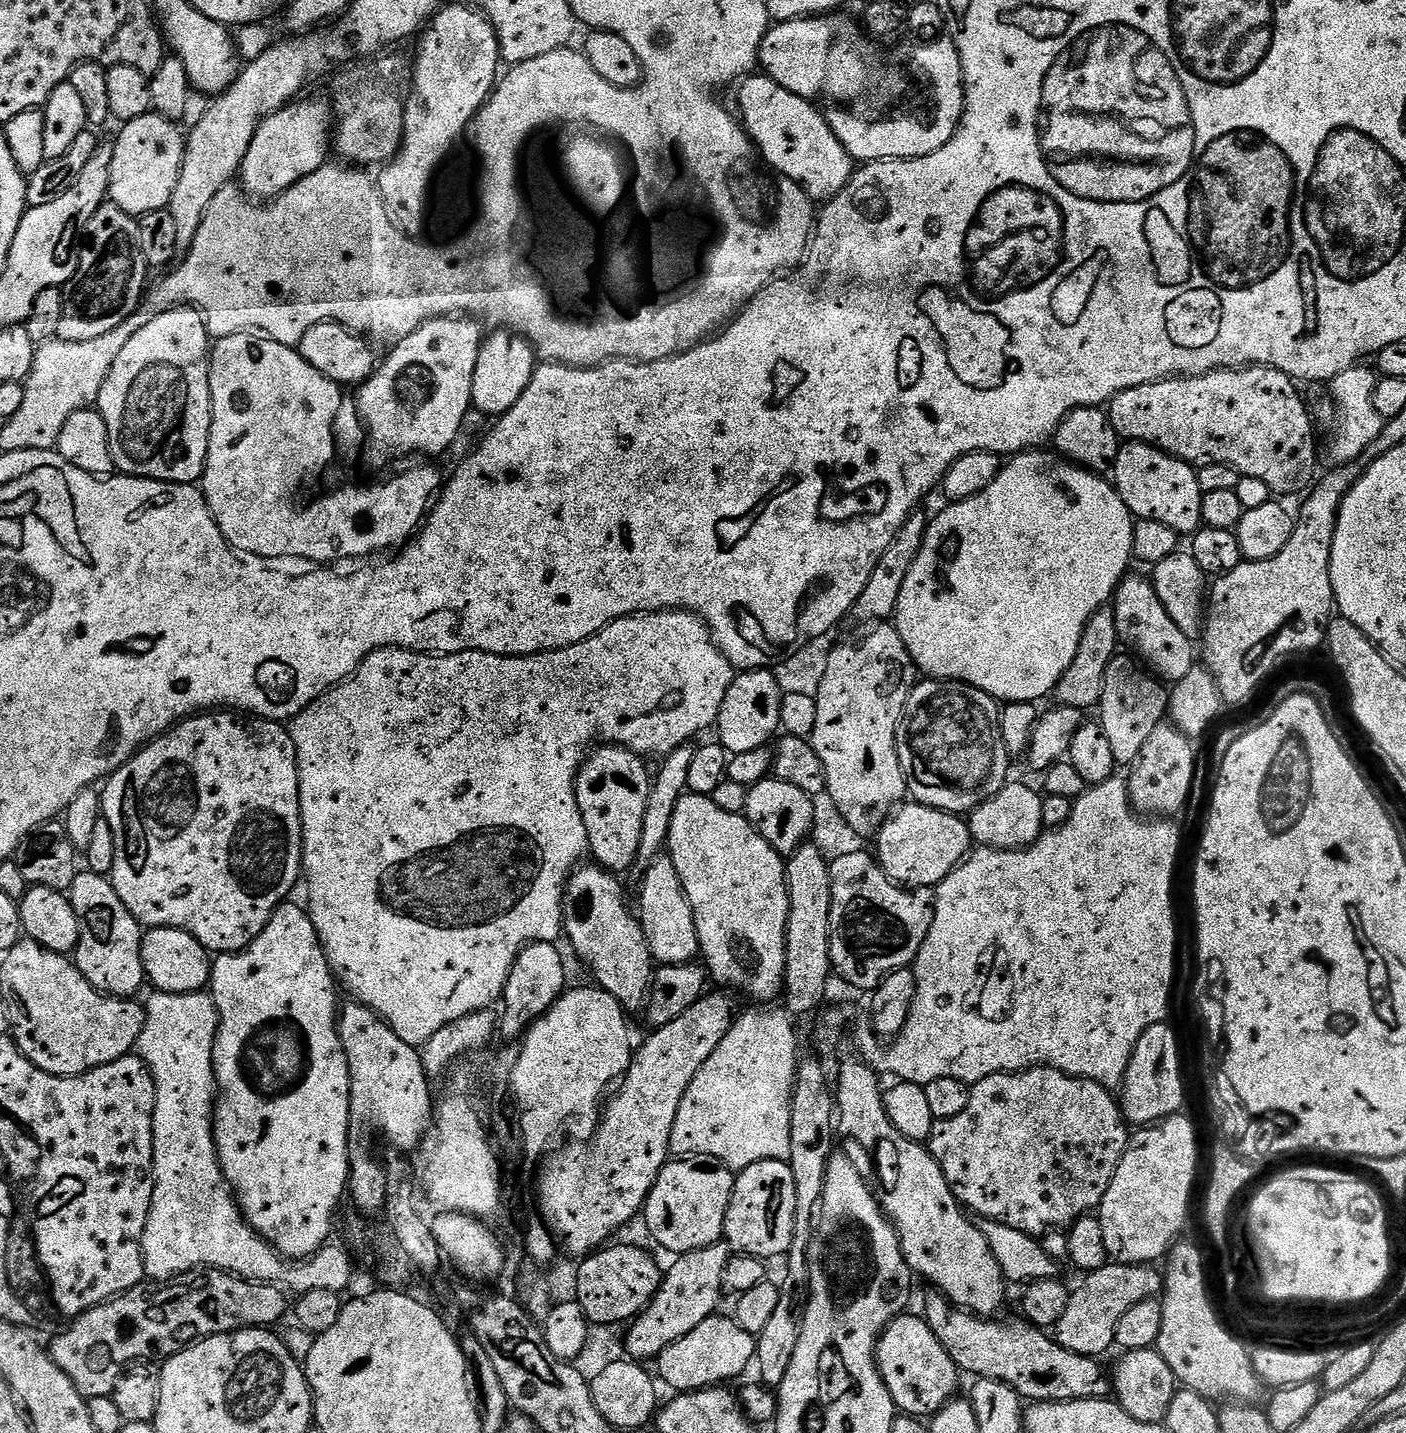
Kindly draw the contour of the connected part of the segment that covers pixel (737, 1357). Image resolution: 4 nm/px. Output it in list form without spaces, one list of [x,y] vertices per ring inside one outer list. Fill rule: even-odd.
[[[713,1314],[706,1318],[706,1322],[694,1326],[690,1334],[662,1350],[658,1357],[661,1376],[659,1379],[664,1379],[673,1388],[673,1393],[698,1392],[701,1388],[724,1386],[732,1382],[728,1380],[753,1367],[757,1337],[746,1334],[746,1330],[742,1330],[742,1326],[738,1326],[735,1319],[728,1317],[727,1320],[720,1315]]]

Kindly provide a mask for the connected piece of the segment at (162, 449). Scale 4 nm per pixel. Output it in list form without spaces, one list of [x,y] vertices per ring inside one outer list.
[[[177,306],[160,312],[138,334],[122,346],[122,354],[114,358],[114,366],[110,366],[110,374],[106,374],[106,382],[100,391],[98,411],[106,418],[106,431],[110,434],[110,454],[114,458],[117,469],[126,476],[140,476],[143,480],[161,480],[167,484],[196,484],[203,477],[204,463],[208,457],[210,442],[210,422],[212,421],[212,399],[210,398],[210,378],[208,377],[208,361],[210,359],[210,337],[204,329],[202,318],[194,308]]]

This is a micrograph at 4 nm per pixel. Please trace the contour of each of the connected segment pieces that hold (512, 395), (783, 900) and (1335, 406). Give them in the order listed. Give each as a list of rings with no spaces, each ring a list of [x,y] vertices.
[[[496,331],[484,337],[478,350],[478,362],[474,362],[472,379],[472,408],[484,416],[499,418],[507,414],[510,406],[522,398],[530,378],[538,367],[538,357],[532,351],[532,345],[523,337],[510,331]]]
[[[686,794],[678,802],[678,807],[674,810],[674,818],[670,822],[670,834],[668,835],[667,855],[671,856],[674,862],[674,870],[678,870],[678,878],[682,878],[682,886],[686,890],[686,898],[690,902],[690,910],[694,910],[694,926],[698,930],[698,942],[700,943],[700,956],[702,963],[708,970],[709,977],[716,980],[725,989],[733,993],[741,992],[744,996],[749,996],[752,1002],[772,1002],[784,991],[784,971],[786,970],[786,930],[788,929],[788,919],[790,918],[790,894],[788,893],[788,883],[786,882],[786,860],[779,852],[773,850],[770,842],[758,834],[758,830],[748,821],[747,816],[722,810],[712,801],[711,796],[697,796]]]
[[[1344,366],[1337,371],[1336,376],[1327,381],[1328,396],[1332,399],[1332,441],[1328,444],[1329,465],[1339,466],[1341,464],[1350,464],[1363,453],[1365,448],[1370,446],[1378,438],[1378,434],[1384,432],[1385,420],[1374,410],[1374,390],[1378,379],[1377,373],[1371,367],[1365,366]]]

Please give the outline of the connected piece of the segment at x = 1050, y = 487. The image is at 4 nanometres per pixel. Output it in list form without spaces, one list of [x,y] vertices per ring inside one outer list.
[[[1048,450],[1017,452],[1001,467],[999,474],[974,498],[966,498],[957,504],[948,504],[935,517],[928,521],[926,538],[906,582],[902,582],[902,594],[898,594],[898,606],[894,613],[894,626],[906,642],[913,665],[925,677],[936,682],[959,682],[968,684],[977,692],[984,692],[997,702],[1017,704],[1018,702],[1040,702],[1044,695],[1055,693],[1056,685],[1074,662],[1079,642],[1087,623],[1100,608],[1113,599],[1121,581],[1129,575],[1128,563],[1133,563],[1132,543],[1134,517],[1116,492],[1115,483],[1109,482],[1103,475],[1080,468],[1059,454]]]

